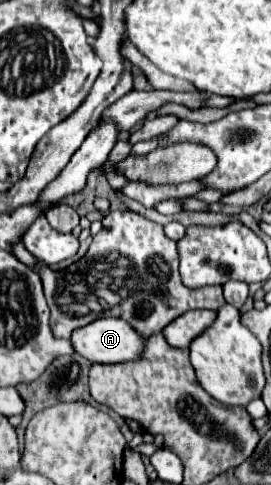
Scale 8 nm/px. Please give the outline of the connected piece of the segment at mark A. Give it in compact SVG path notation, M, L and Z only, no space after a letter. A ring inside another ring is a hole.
M98 318L96 322L74 330L72 344L78 354L90 362L118 364L142 358L144 338L122 318Z

